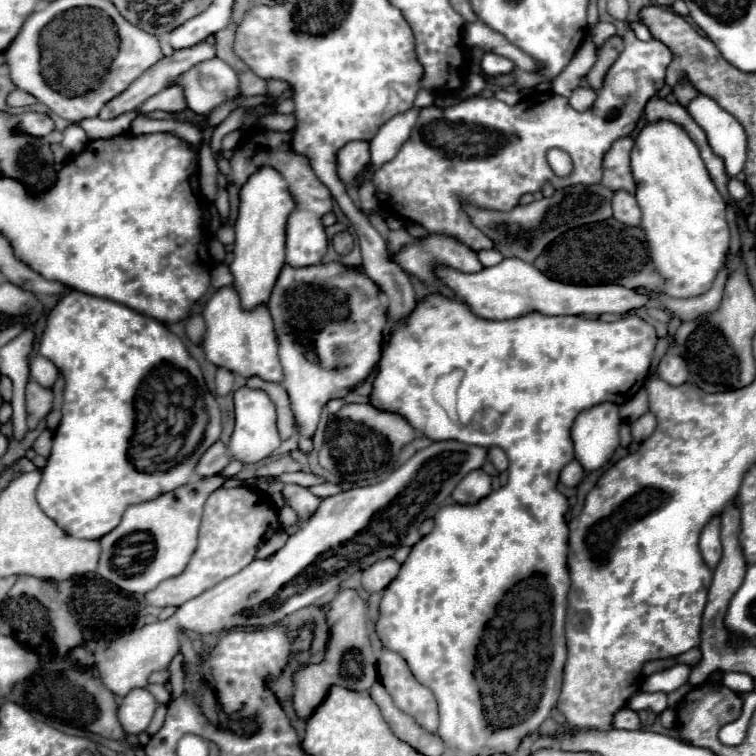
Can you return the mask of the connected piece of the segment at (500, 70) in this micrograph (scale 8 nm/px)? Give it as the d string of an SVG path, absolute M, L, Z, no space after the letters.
M485 54L481 66L483 66L483 72L487 76L509 74L513 70L513 62L509 62L509 58L501 58L499 54Z

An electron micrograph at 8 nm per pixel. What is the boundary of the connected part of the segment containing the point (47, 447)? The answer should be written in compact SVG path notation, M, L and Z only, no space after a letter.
M45 430L37 440L35 440L35 444L33 444L33 450L39 454L39 456L43 456L43 458L47 458L49 454L51 454L51 444L53 444L53 432L49 432L49 430Z

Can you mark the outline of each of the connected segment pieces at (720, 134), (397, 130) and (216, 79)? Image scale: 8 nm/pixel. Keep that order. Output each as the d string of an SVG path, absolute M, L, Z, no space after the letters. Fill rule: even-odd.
M699 94L695 100L691 100L687 112L705 130L713 152L725 160L727 174L737 176L743 170L747 150L743 126L705 94Z
M411 108L407 112L393 116L387 124L379 128L377 136L371 140L371 162L369 162L371 168L379 168L397 154L397 150L409 138L419 112L421 108Z
M211 58L203 64L197 64L197 68L199 72L191 70L177 78L177 84L185 88L187 106L191 110L199 114L209 114L221 102L239 96L239 78L229 64L225 64L219 58ZM199 76L203 76L203 82L197 80ZM199 84L203 84L203 92L195 90Z

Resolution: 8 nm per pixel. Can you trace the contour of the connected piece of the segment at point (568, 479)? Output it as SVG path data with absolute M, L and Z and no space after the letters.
M573 460L571 464L567 464L567 466L563 468L563 472L561 472L561 484L573 488L573 486L577 486L577 484L583 480L583 476L585 476L583 466L581 466L577 460Z

